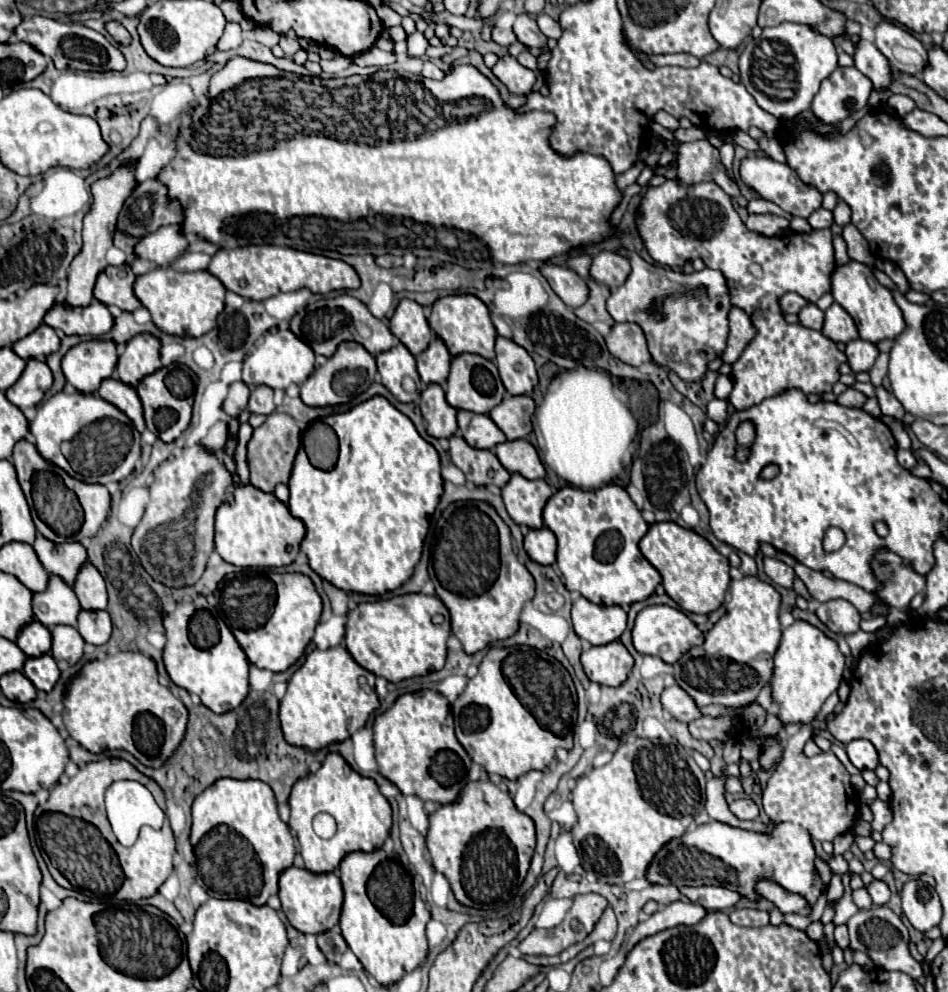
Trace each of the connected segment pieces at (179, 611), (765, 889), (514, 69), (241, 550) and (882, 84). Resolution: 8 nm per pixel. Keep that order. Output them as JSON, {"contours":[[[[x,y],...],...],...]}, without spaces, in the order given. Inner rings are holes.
{"contours":[[[[185,600],[177,602],[175,610],[163,616],[163,626],[167,636],[163,662],[171,680],[177,686],[197,694],[207,708],[211,708],[217,714],[223,714],[223,712],[229,712],[231,708],[237,708],[249,692],[249,660],[243,648],[239,646],[239,642],[235,640],[233,632],[227,628],[227,624],[219,618],[218,625],[221,625],[221,638],[217,644],[207,648],[209,640],[213,638],[215,642],[219,634],[215,626],[215,618],[207,610],[195,610],[193,602],[185,602]],[[189,638],[195,646],[189,642]],[[201,648],[207,648],[207,650],[201,650]]],[[[759,880],[755,884],[755,892],[767,900],[771,900],[783,914],[795,912],[801,916],[809,916],[811,914],[811,906],[807,904],[807,900],[799,894],[787,892],[783,886],[779,886],[777,882],[771,880]]],[[[505,54],[499,58],[499,62],[491,68],[493,74],[509,88],[511,94],[527,94],[531,86],[537,80],[537,72],[521,66],[517,58]]],[[[251,484],[235,486],[233,504],[223,502],[215,514],[215,550],[223,560],[241,568],[277,568],[291,564],[299,552],[303,536],[303,522],[291,516],[289,508],[277,500],[275,494],[267,494]],[[287,546],[291,546],[291,552],[287,552]]],[[[861,38],[855,44],[855,54],[853,54],[855,68],[861,70],[875,86],[875,90],[889,88],[891,82],[891,64],[889,60],[875,48],[875,44],[867,42]]]]}

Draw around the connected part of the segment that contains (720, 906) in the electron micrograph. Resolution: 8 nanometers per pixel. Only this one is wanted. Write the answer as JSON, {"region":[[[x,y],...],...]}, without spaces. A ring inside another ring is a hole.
{"region":[[[683,886],[681,894],[685,894],[691,902],[697,902],[705,906],[707,910],[733,910],[737,902],[741,900],[741,894],[723,886],[699,886],[699,888],[689,888]]]}

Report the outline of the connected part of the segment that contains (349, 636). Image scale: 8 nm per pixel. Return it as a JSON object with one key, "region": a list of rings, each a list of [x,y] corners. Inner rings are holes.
{"region":[[[423,592],[401,594],[389,600],[357,604],[347,612],[345,646],[365,670],[399,682],[421,676],[431,670],[441,670],[447,656],[447,636],[451,634],[449,610],[437,596]]]}

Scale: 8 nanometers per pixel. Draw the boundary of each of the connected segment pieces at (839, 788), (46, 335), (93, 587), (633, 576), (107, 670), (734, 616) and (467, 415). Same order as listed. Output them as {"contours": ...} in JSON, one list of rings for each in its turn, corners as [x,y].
{"contours":[[[[810,723],[799,729],[794,725],[787,725],[778,732],[777,736],[785,742],[785,750],[781,762],[769,778],[767,788],[763,790],[763,810],[773,824],[793,822],[805,828],[811,838],[819,842],[833,842],[837,834],[853,828],[857,820],[859,798],[849,782],[851,774],[833,752],[821,752],[811,758],[803,754],[803,747],[807,739],[811,739],[812,731],[813,724]]],[[[43,322],[37,330],[27,334],[25,338],[17,340],[13,344],[13,350],[23,360],[29,360],[29,358],[45,360],[49,354],[59,350],[59,336],[55,334],[55,330],[51,326],[47,326]]],[[[89,560],[81,566],[77,580],[73,584],[73,590],[79,598],[81,608],[85,610],[105,610],[107,608],[105,580]]],[[[607,484],[599,490],[579,490],[573,486],[565,486],[547,500],[543,508],[543,522],[559,540],[557,566],[563,574],[567,590],[575,590],[595,604],[619,604],[623,608],[629,608],[633,602],[649,598],[655,592],[657,584],[661,584],[661,574],[639,552],[637,544],[649,526],[625,488],[617,484]]],[[[127,650],[85,662],[79,674],[69,682],[63,704],[63,724],[67,732],[89,752],[99,754],[103,750],[121,748],[153,768],[159,768],[174,754],[187,728],[187,708],[167,686],[159,684],[155,662],[141,652]]],[[[755,576],[731,580],[727,612],[705,634],[703,656],[699,662],[689,662],[689,654],[685,654],[673,666],[673,676],[679,680],[677,684],[695,700],[697,706],[743,706],[757,698],[759,690],[773,674],[773,656],[781,642],[779,604],[781,598],[771,584]]],[[[457,410],[457,422],[463,438],[473,448],[485,448],[491,450],[495,444],[501,444],[507,440],[503,432],[497,428],[497,424],[487,414],[475,414],[469,410]]]]}

